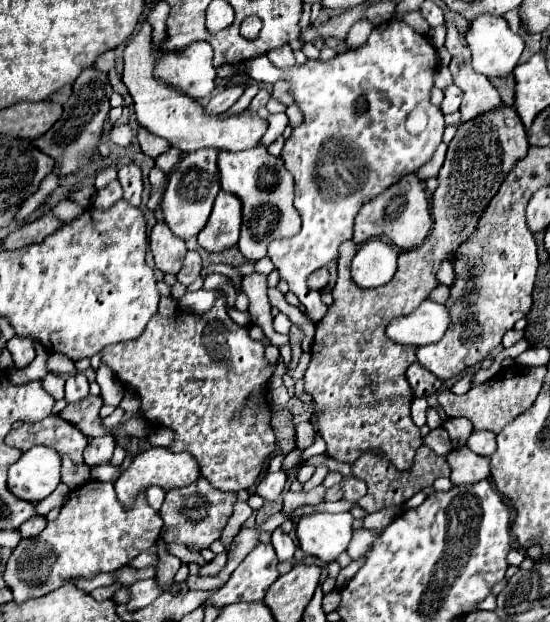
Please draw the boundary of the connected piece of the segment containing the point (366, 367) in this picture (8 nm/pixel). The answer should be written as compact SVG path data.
M445 22L445 26L445 48L453 56L449 70L455 84L463 90L461 122L465 124L459 124L455 138L449 142L447 158L439 176L425 181L427 192L430 195L435 192L431 202L433 228L421 246L401 252L393 282L387 282L377 290L361 290L351 280L355 242L349 240L341 246L337 260L339 278L331 292L335 300L329 306L327 316L317 322L317 334L311 346L311 364L303 378L305 390L313 396L315 406L319 406L317 424L319 434L327 444L325 454L349 464L367 450L383 452L399 470L409 470L413 464L415 450L421 446L421 434L409 414L413 392L407 384L405 370L417 360L417 348L401 346L389 340L385 336L385 326L393 318L413 312L423 300L427 300L429 292L437 286L435 270L439 262L443 258L451 258L459 244L475 230L481 212L499 190L503 178L529 150L527 132L521 118L517 118L515 108L505 104L501 106L497 88L489 82L489 78L471 68L471 54L469 48L463 46L457 26L453 22Z

